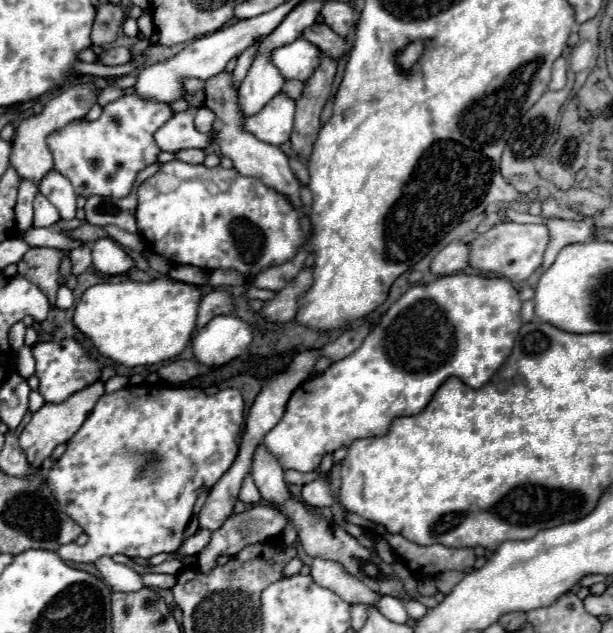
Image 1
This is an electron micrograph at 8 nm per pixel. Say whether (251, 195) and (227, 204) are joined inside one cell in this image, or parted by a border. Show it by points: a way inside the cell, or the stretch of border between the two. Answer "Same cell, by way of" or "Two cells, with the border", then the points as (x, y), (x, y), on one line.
Same cell, by way of (239, 201)

